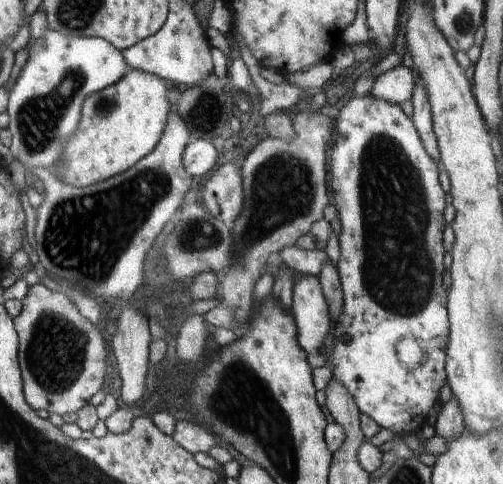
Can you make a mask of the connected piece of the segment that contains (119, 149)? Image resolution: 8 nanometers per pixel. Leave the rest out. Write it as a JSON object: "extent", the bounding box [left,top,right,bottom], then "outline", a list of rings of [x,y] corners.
{"extent":[51,69,171,186],"outline":[[[130,69],[121,81],[91,94],[83,103],[78,131],[75,131],[75,135],[71,135],[70,140],[63,145],[63,155],[57,159],[51,169],[55,177],[67,185],[90,186],[122,174],[146,155],[151,154],[151,151],[158,147],[159,139],[162,139],[166,131],[167,117],[171,111],[171,103],[167,101],[167,95],[169,89],[159,77],[138,69]]]}

